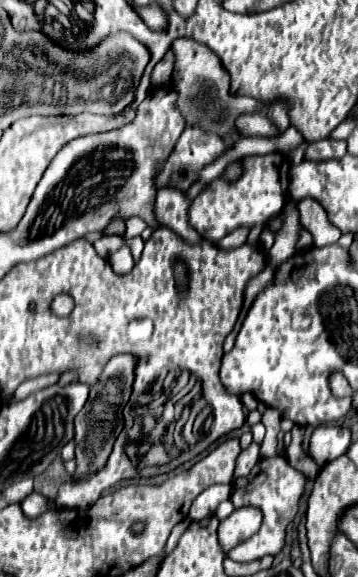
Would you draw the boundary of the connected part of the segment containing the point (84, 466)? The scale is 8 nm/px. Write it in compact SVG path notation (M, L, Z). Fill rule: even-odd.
M121 354L113 356L109 364L105 366L99 382L91 388L91 394L83 406L83 410L75 416L75 480L85 480L91 474L99 472L105 468L111 452L115 438L123 430L123 406L129 400L131 386L133 386L133 368L135 368L135 356Z

